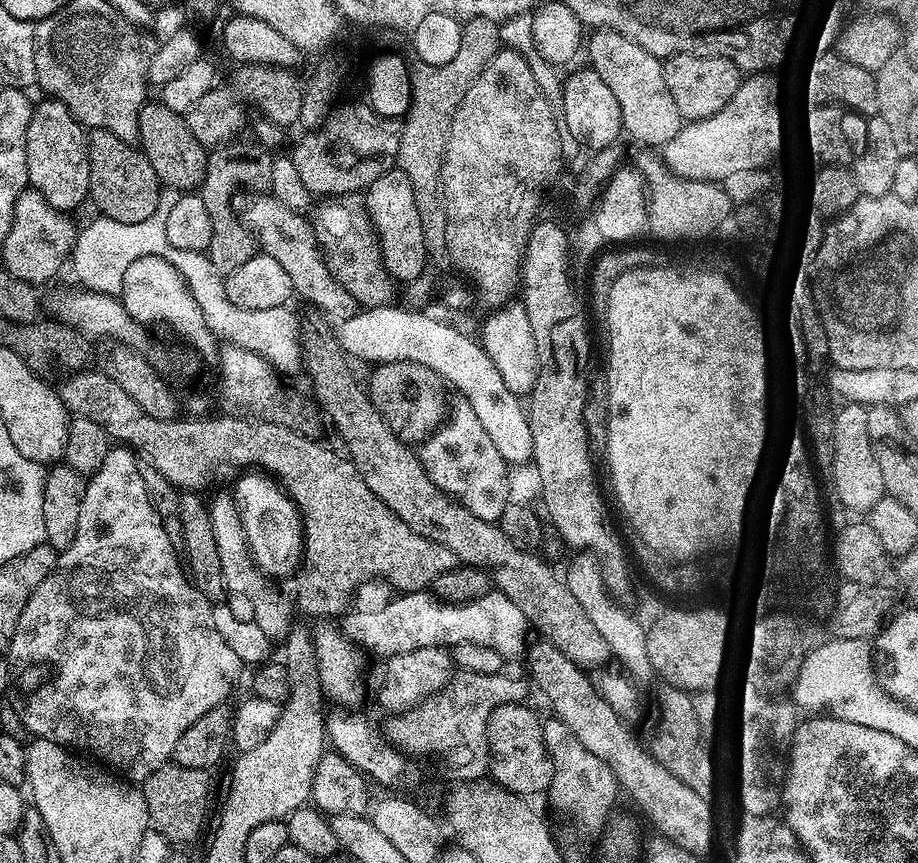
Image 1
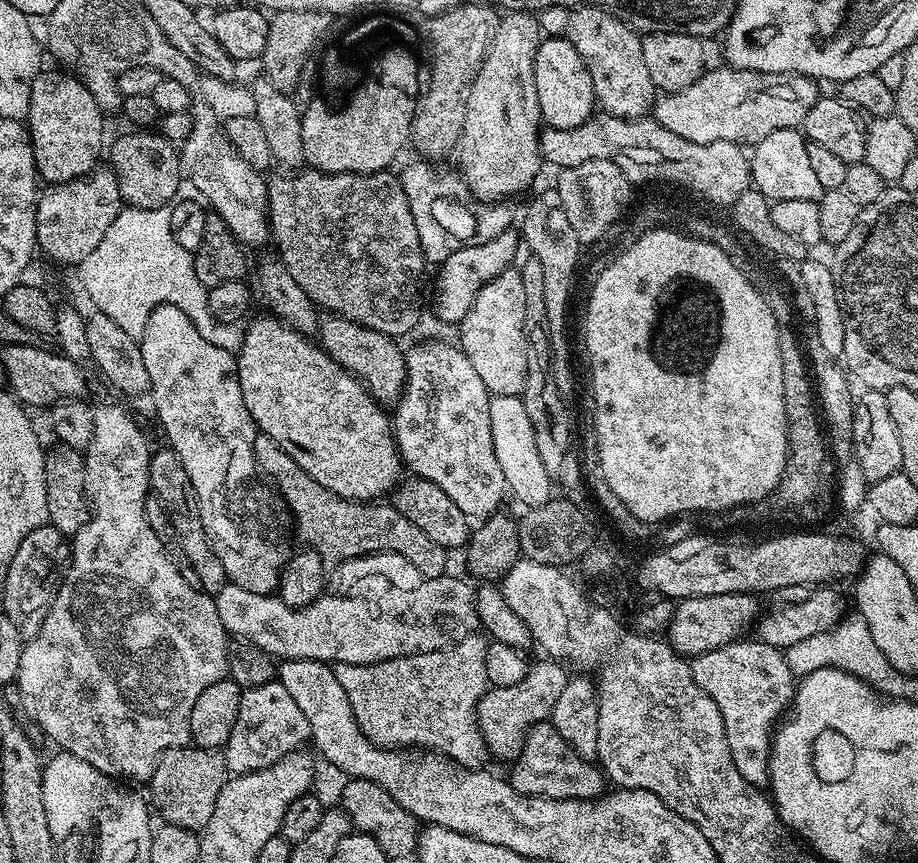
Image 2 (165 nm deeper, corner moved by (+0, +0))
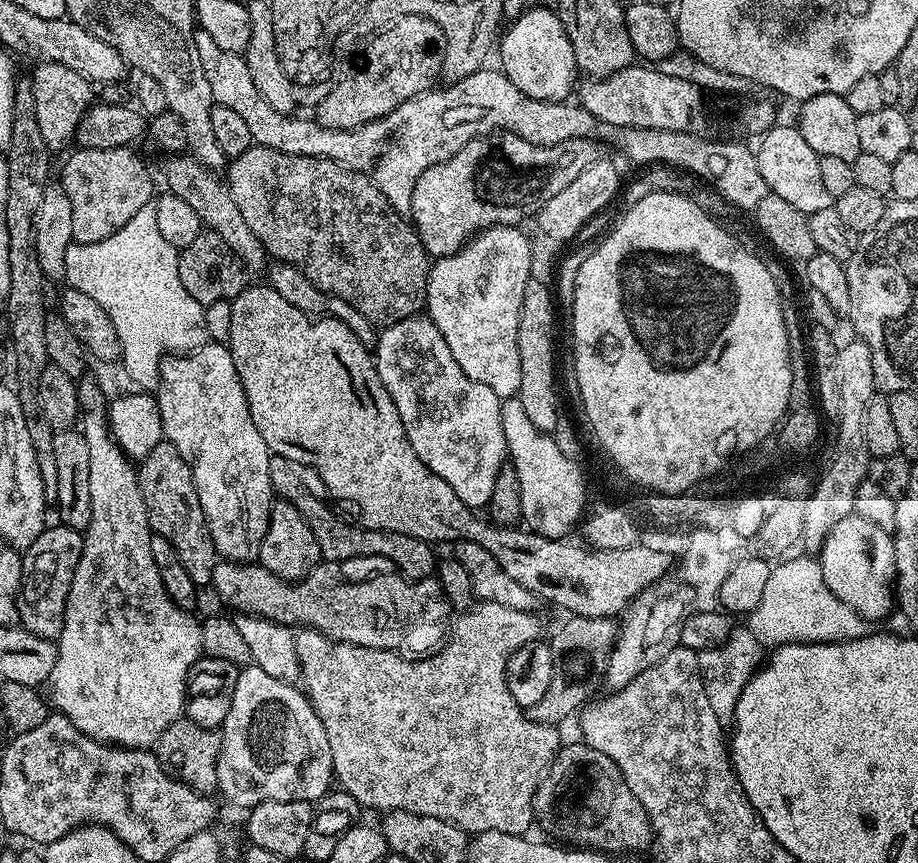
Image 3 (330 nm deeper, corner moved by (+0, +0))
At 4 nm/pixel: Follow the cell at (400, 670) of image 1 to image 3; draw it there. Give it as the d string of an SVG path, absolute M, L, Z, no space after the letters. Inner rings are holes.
M489 600L473 603L470 612L471 614L457 615L460 617L457 620L455 617L450 628L450 635L443 647L423 658L409 658L407 655L386 648L354 646L341 640L332 640L314 628L301 627L296 632L300 680L308 701L312 703L312 709L318 714L326 730L326 738L330 738L335 783L343 791L351 794L360 803L361 809L377 808L377 813L380 814L394 810L406 810L410 814L426 814L430 818L442 818L452 824L457 824L462 831L469 834L486 830L502 830L506 834L522 836L529 831L527 828L534 824L532 799L538 790L540 780L562 747L562 739L560 740L559 734L556 733L557 729L553 725L532 719L531 715L526 714L525 709L518 706L518 702L514 702L506 680L510 654L514 654L518 646L526 646L526 642L541 639L540 620L536 617L535 611L514 610L514 606L506 606L502 602L490 602Z

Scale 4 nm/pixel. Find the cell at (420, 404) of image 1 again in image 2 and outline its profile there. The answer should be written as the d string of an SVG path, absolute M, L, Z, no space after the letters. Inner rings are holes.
M324 314L318 320L318 343L328 355L333 356L381 406L399 405L408 383L405 349L399 348L393 337L378 330L370 330L361 324L350 322L335 314Z

